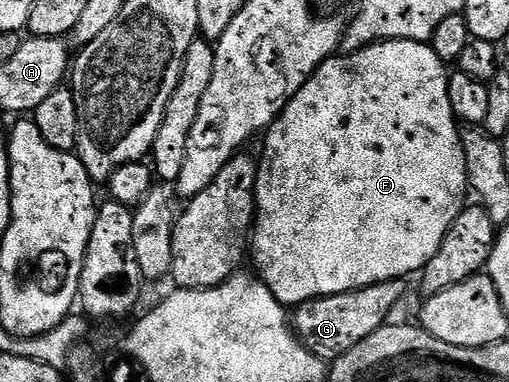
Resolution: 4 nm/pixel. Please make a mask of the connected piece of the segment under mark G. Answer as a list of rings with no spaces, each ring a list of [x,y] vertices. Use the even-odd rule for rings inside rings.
[[[403,280],[383,281],[370,287],[346,291],[329,297],[315,297],[295,306],[290,324],[302,344],[320,361],[331,363],[346,355],[350,347],[358,347],[362,339],[374,335],[383,325],[389,324],[392,312],[404,297]]]

